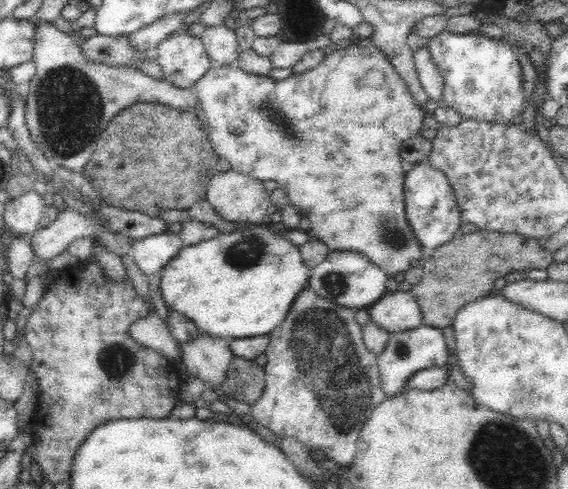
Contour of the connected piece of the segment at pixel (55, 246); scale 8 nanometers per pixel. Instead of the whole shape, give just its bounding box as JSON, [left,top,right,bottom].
[31,209,107,261]

